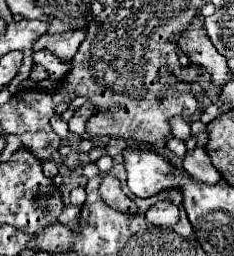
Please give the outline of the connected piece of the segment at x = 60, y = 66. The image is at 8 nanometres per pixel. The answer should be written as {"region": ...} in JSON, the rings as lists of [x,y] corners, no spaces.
{"region":[[[46,49],[34,53],[34,63],[42,65],[42,67],[50,73],[50,77],[56,79],[56,81],[64,79],[64,75],[66,75],[66,73],[70,71],[70,67],[72,67],[70,61],[60,61],[54,53],[50,53],[50,51],[46,51]]]}

